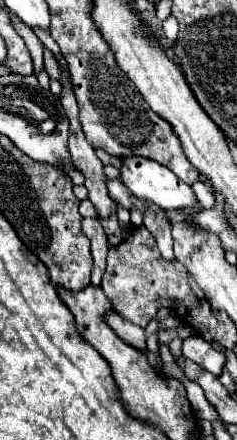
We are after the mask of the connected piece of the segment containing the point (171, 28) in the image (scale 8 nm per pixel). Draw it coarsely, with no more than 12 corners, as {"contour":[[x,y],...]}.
{"contour":[[170,16],[162,22],[168,44],[172,46],[178,34],[178,22]]}

